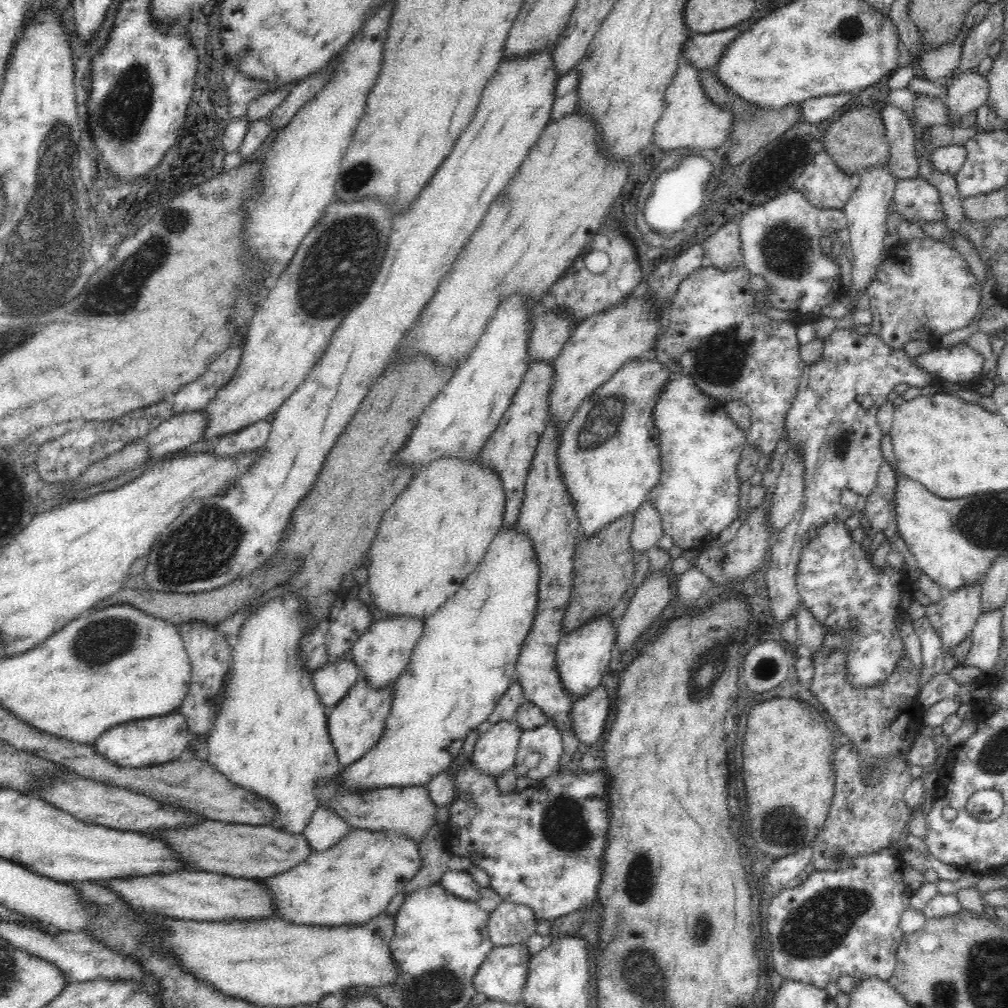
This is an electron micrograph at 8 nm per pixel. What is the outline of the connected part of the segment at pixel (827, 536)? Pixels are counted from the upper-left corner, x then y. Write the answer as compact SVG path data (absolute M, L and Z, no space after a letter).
M832 522L818 528L818 536L804 543L798 566L796 566L796 589L799 590L799 598L818 622L829 632L838 630L851 630L853 641L847 648L847 677L852 686L874 686L884 682L892 670L896 668L896 662L906 657L904 644L900 638L900 632L896 627L896 617L903 617L905 613L906 592L912 590L913 585L905 575L904 570L897 572L888 565L886 568L872 567L872 553L864 551L857 543L852 542L851 534L846 530L845 522Z

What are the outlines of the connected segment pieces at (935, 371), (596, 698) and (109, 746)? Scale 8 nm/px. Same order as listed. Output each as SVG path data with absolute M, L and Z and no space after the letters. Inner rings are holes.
M965 342L954 344L950 348L932 349L913 359L920 368L932 374L934 379L961 383L963 388L979 382L980 372L984 368L982 355Z
M602 686L586 696L578 697L572 703L570 714L568 714L568 724L579 744L592 746L601 740L606 716L608 716L608 706L610 701Z
M175 711L162 716L128 721L113 726L105 734L102 734L93 745L98 754L118 766L140 768L178 759L189 746L190 736L185 716L179 711Z

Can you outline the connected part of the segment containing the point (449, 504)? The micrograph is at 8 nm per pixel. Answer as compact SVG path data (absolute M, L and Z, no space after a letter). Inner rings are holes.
M478 457L473 460L457 460L456 458L440 458L436 462L420 468L416 475L409 482L408 487L404 490L392 506L385 512L380 522L376 537L372 546L368 549L369 560L367 562L367 582L369 583L370 596L372 604L380 611L383 617L414 617L424 619L434 614L440 607L452 598L458 589L463 585L469 574L480 564L485 552L488 550L492 539L496 537L503 526L503 514L506 498L500 478L490 468L485 468L482 463L478 462Z

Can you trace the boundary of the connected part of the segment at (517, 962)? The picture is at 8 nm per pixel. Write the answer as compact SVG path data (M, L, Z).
M525 943L493 948L474 976L474 989L490 1001L521 1003L530 960Z

